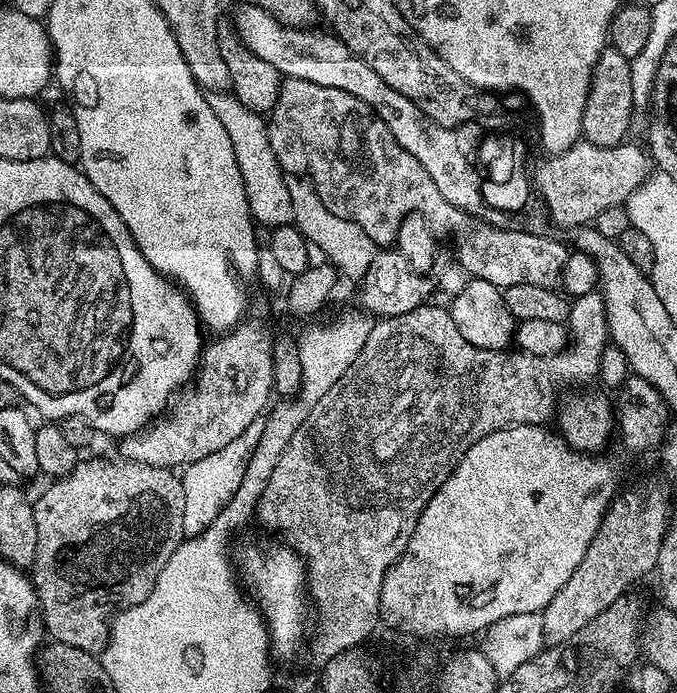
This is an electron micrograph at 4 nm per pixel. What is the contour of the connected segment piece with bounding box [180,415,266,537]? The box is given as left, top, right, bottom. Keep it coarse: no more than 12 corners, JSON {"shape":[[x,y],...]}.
{"shape":[[266,415],[184,465],[185,537],[202,534],[242,486]]}

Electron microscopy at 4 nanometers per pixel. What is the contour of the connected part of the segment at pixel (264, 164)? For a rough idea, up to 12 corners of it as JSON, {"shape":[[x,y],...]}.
{"shape":[[229,91],[208,92],[242,170],[253,221],[294,218],[267,119]]}

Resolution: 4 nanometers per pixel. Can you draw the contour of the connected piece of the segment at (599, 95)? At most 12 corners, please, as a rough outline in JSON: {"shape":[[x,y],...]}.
{"shape":[[611,46],[591,74],[581,137],[620,144],[636,111],[631,61]]}

